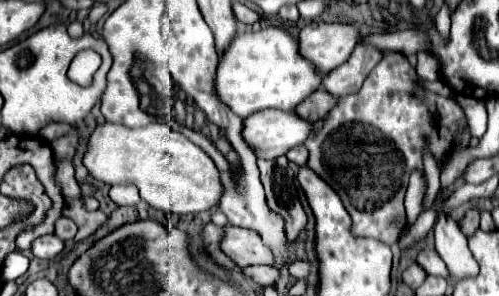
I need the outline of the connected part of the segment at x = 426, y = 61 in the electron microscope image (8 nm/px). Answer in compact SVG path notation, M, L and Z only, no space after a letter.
M419 52L417 54L419 62L417 62L417 74L423 78L423 80L429 80L429 82L435 82L441 78L439 74L439 64L437 64L437 58L431 56L429 52Z

